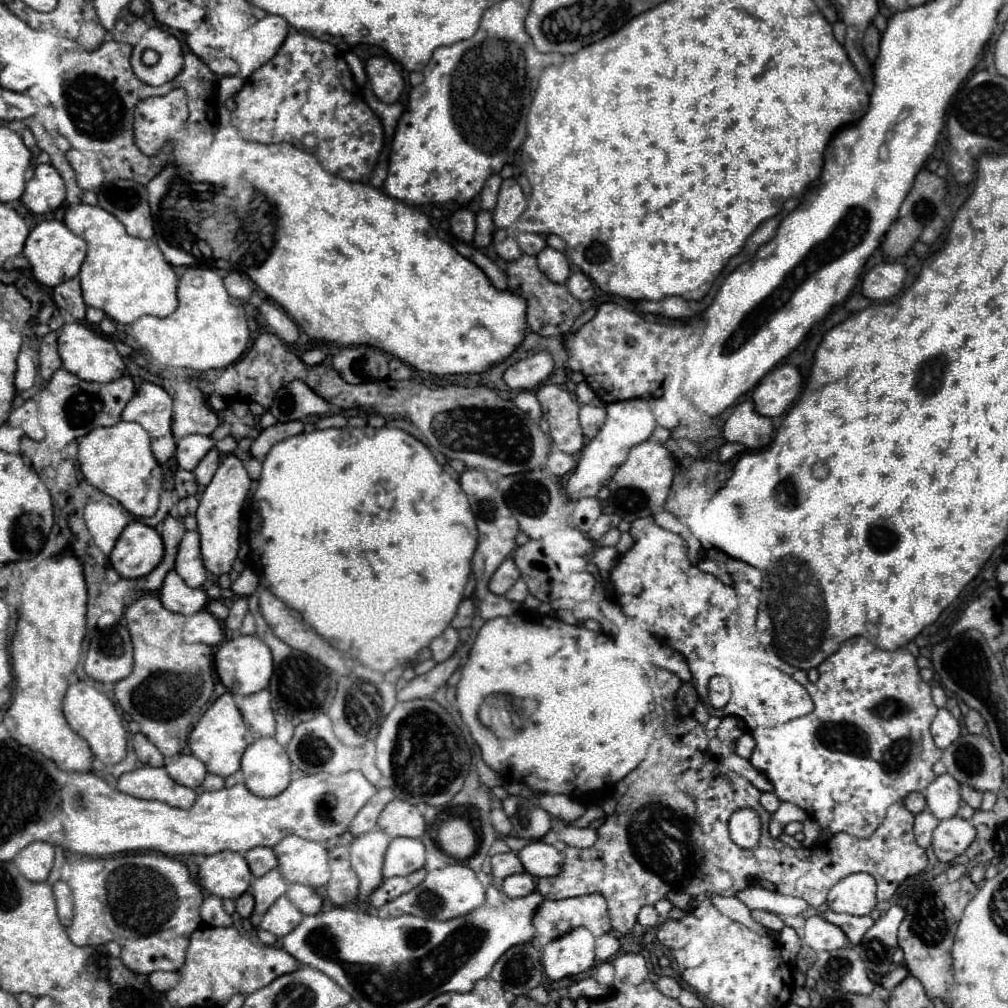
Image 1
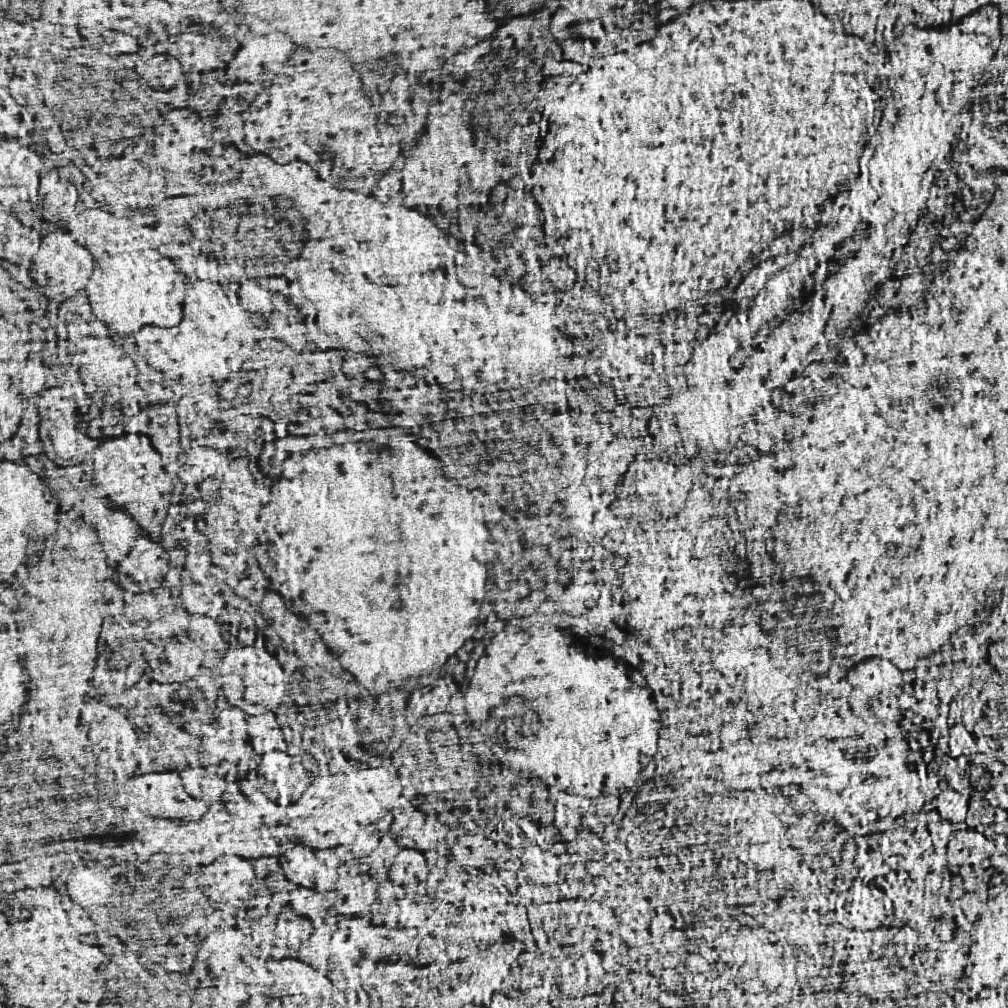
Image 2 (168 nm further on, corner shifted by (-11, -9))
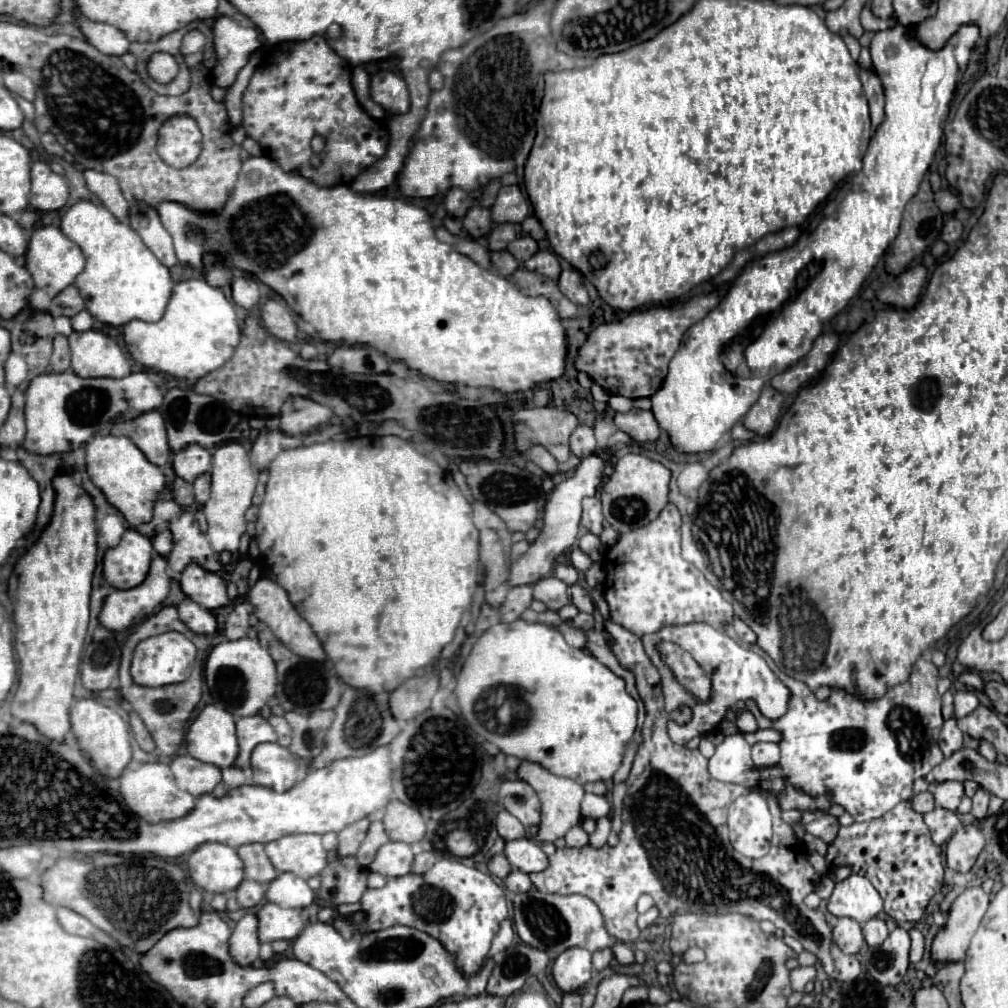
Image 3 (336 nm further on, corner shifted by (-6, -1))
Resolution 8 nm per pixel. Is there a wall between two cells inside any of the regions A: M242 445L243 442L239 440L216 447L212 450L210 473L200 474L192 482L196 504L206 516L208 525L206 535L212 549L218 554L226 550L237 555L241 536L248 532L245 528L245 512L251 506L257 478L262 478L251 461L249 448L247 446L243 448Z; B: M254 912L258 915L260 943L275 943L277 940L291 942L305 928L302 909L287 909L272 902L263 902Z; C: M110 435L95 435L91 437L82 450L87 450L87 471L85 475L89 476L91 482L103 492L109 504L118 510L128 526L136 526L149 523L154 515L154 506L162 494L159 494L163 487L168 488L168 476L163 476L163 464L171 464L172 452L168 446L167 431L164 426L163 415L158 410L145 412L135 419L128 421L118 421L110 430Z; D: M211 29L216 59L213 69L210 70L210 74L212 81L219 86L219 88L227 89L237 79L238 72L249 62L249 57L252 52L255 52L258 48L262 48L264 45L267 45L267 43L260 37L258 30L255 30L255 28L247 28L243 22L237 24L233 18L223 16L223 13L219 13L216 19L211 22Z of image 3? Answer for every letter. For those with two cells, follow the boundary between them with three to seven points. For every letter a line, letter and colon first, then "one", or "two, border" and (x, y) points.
A: two, border (210, 473), (209, 496), (200, 506)
B: one
C: two, border (110, 435), (124, 435), (152, 463), (162, 468)
D: one

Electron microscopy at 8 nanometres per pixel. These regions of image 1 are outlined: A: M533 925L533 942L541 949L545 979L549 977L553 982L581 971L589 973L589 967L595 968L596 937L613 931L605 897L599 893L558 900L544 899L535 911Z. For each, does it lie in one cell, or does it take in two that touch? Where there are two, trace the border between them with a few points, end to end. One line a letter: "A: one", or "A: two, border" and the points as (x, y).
A: two, border (595, 937), (586, 928), (578, 927), (551, 940), (541, 949)

